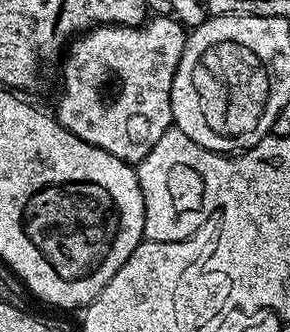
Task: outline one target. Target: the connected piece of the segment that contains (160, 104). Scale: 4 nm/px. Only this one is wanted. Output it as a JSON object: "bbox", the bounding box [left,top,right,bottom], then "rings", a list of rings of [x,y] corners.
{"bbox":[55,16,187,164],"rings":[[[153,16],[140,26],[95,26],[91,30],[86,30],[84,34],[74,37],[68,43],[67,53],[64,55],[63,63],[65,67],[61,70],[61,95],[57,98],[57,111],[55,117],[57,123],[63,128],[67,128],[79,140],[115,156],[119,160],[136,164],[144,160],[147,152],[155,148],[155,144],[173,126],[173,109],[171,108],[171,88],[175,80],[175,72],[179,68],[179,60],[185,51],[185,39],[187,37],[186,27],[182,26],[176,18],[172,16]]]}

